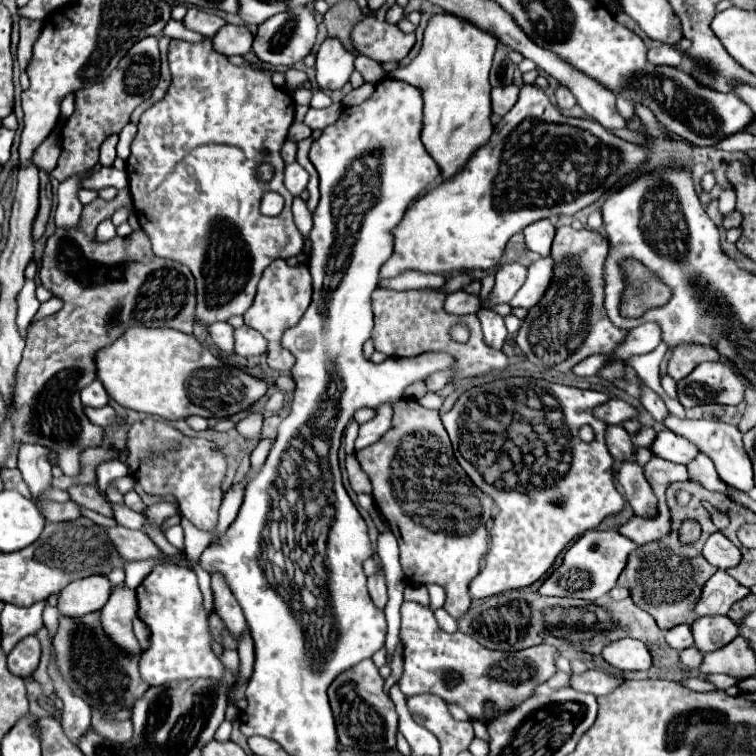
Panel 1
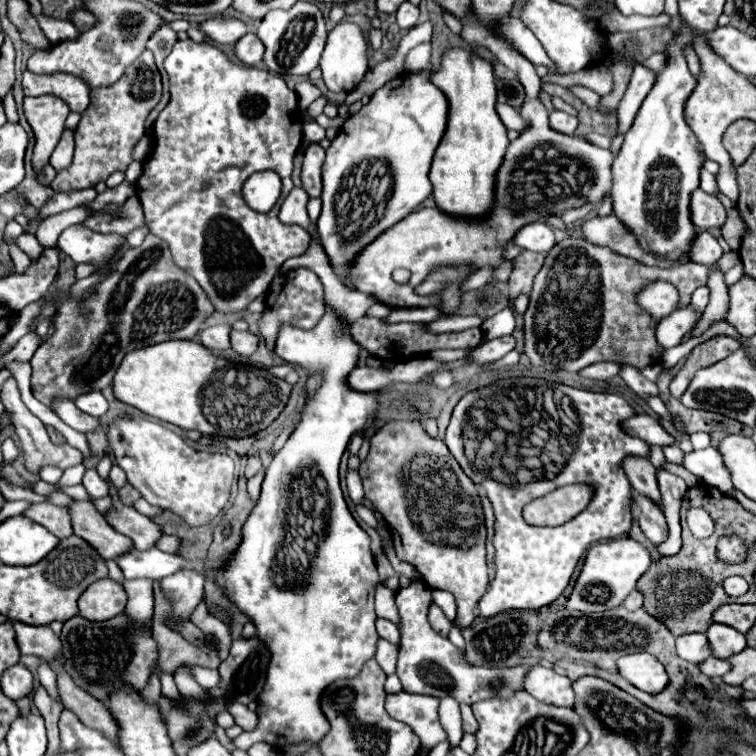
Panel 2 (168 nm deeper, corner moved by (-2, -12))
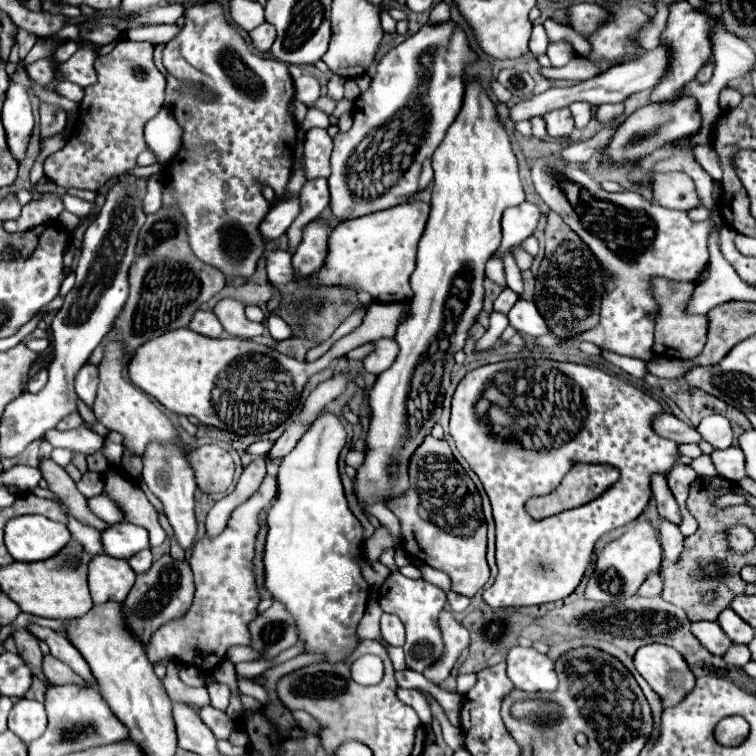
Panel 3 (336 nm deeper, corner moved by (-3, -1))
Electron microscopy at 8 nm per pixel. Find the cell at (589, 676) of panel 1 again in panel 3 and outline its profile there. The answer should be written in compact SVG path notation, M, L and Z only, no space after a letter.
M514 647L508 651L506 673L514 687L528 693L554 691L558 687L552 659L530 647Z

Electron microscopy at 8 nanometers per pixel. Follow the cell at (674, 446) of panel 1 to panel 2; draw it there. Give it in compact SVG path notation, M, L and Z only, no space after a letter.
M713 446L703 448L703 450L687 452L683 456L683 466L689 472L693 472L695 476L699 476L703 482L719 488L723 494L727 494L729 490L733 490L729 472L723 466L723 460L721 460L719 452Z

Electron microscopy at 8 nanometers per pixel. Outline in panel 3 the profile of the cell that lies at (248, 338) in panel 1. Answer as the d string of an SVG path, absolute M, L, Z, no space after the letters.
M230 297L220 299L212 311L214 311L214 315L220 319L222 327L224 327L230 335L234 335L234 337L252 339L252 337L258 337L258 335L262 335L262 333L266 331L264 325L252 323L252 321L246 319L246 315L244 315L244 305L242 305L240 301L236 301L236 299L230 299Z

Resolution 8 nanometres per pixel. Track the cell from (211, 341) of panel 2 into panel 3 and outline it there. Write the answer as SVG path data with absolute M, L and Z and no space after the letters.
M198 309L194 313L192 321L188 323L188 329L196 331L200 335L206 335L206 337L220 337L224 331L218 317L212 311L204 311L204 309Z

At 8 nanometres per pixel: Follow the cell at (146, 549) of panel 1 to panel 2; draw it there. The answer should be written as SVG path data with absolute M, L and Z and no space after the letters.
M75 500L69 506L73 532L87 540L105 560L117 560L119 556L133 550L131 538L123 536L101 516L91 502Z

